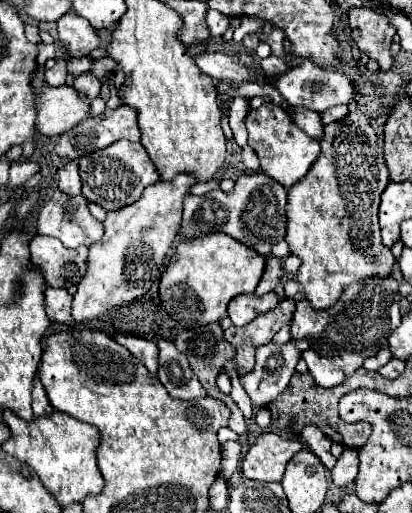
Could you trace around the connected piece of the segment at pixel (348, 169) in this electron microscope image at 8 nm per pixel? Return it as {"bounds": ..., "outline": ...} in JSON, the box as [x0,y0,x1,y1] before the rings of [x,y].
{"bounds":[286,109,396,309],"outline":[[[360,109],[324,125],[320,155],[300,183],[288,189],[286,243],[302,259],[296,273],[306,299],[316,309],[328,309],[354,281],[390,275],[396,259],[382,245],[378,227],[380,195],[390,183],[376,131]]]}

